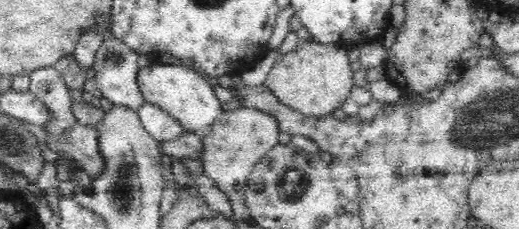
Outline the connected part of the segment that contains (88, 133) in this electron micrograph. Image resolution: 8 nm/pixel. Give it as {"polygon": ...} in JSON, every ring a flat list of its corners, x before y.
{"polygon":[[78,122,75,128,67,130,67,134,61,138,50,138,46,133,46,143,56,154,65,151,92,178,102,176,106,171,107,161,99,147,99,133,94,126,85,126]]}

